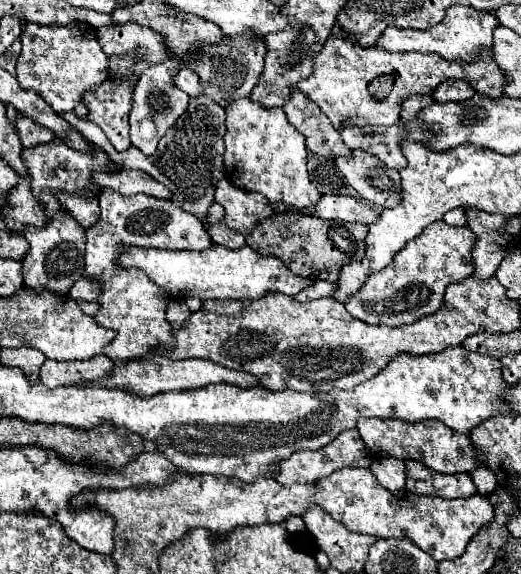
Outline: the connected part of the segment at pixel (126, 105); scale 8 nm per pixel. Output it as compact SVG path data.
M137 76L123 80L121 84L115 82L103 82L91 90L87 90L83 96L87 100L89 108L89 120L97 124L105 136L111 140L113 148L123 152L131 146L129 140L129 112L131 112L131 94L133 94L133 82Z

